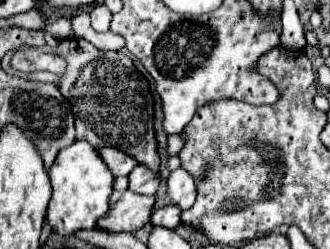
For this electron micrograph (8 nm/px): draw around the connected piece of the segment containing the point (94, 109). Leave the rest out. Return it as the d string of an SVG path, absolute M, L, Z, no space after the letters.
M81 37L63 39L61 55L67 59L67 71L61 77L51 75L51 83L57 83L63 97L71 103L77 141L83 139L93 147L115 147L157 173L159 153L153 133L153 97L147 79L135 69L129 55L99 51Z

